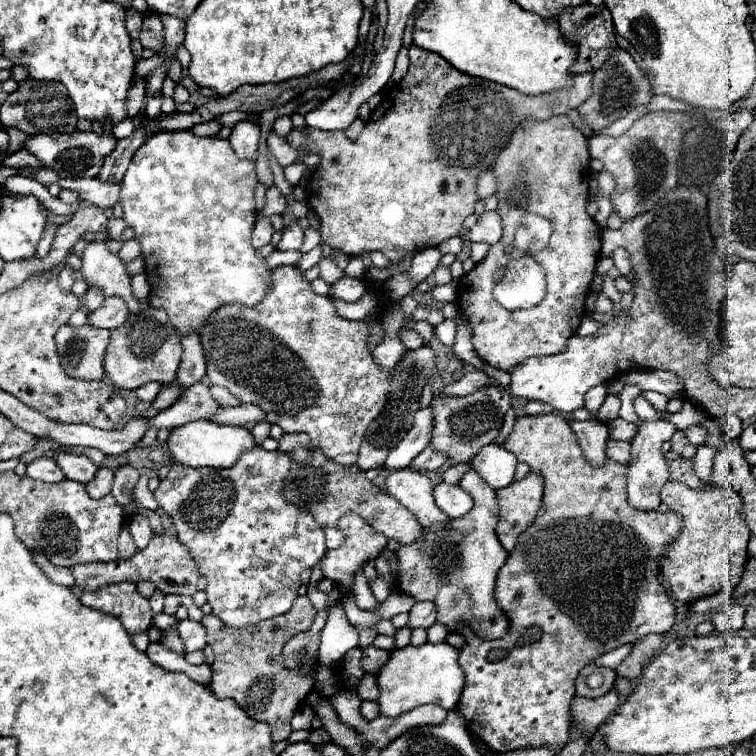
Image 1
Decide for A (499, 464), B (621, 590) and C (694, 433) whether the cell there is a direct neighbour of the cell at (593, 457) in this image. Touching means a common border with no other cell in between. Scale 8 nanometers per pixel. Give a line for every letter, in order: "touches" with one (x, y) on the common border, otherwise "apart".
A: apart
B: touches (582, 450)
C: apart

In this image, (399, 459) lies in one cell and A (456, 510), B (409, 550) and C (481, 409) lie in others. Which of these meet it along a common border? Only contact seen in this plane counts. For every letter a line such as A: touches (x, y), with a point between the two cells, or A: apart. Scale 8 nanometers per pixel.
A: apart
B: apart
C: touches (433, 423)

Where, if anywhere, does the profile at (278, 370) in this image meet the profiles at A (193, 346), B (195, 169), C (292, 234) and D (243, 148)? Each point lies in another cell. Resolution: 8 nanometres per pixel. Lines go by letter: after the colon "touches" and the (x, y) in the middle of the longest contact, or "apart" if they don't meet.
A: touches (203, 352)
B: touches (240, 302)
C: apart
D: apart

